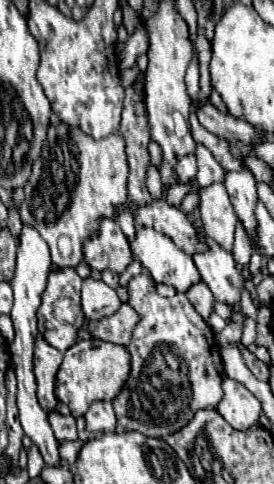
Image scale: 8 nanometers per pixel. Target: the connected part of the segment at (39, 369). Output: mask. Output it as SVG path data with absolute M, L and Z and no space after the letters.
M41 334L35 336L35 352L33 352L33 374L37 380L37 400L45 412L55 410L57 398L53 396L53 384L57 368L61 366L63 354L45 342Z

